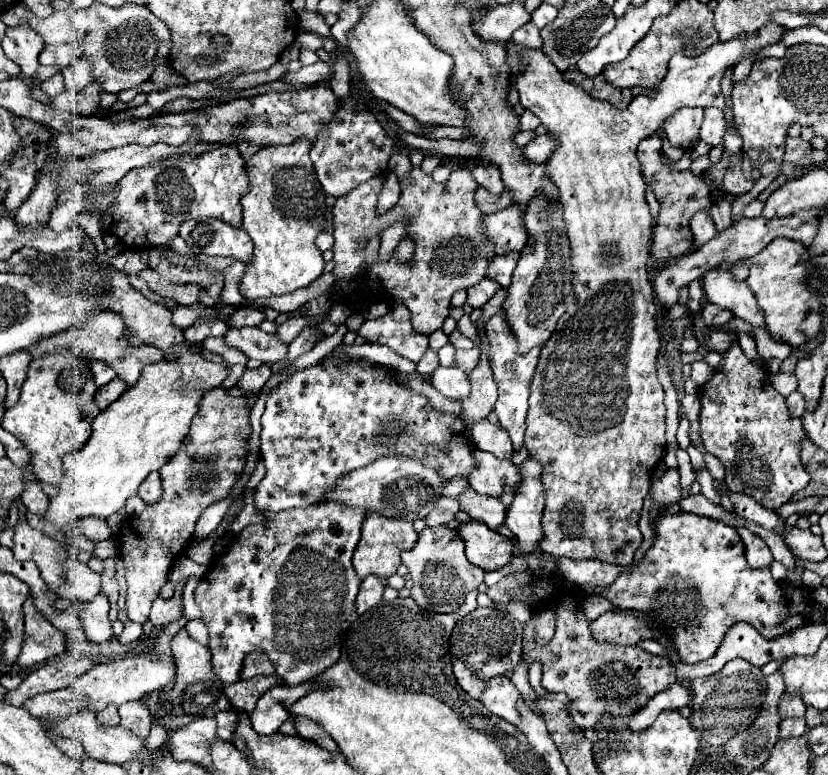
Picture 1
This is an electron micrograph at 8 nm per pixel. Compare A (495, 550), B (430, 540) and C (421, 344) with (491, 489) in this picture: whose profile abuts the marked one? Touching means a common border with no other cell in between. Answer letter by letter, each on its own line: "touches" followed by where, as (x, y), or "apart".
A: apart
B: apart
C: apart

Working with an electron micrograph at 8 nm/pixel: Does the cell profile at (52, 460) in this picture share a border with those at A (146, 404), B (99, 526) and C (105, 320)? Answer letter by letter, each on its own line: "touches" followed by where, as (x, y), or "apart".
A: touches (77, 449)
B: apart
C: touches (63, 348)

